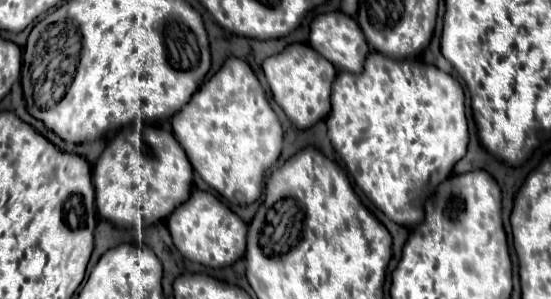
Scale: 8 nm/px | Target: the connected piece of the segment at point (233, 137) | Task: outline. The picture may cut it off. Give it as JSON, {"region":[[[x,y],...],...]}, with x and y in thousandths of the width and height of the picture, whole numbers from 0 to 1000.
{"region":[[[416,191],[401,231],[379,258],[361,298],[350,331],[321,385],[310,391],[310,431],[328,492],[336,498],[350,565],[387,625],[394,632],[412,672],[426,686],[448,686],[459,679],[474,639],[477,639],[477,605],[481,605],[481,565],[488,565],[514,492],[514,431],[506,411],[503,378],[488,351],[481,304],[463,258],[459,231],[452,224],[448,204],[434,191]]]}

